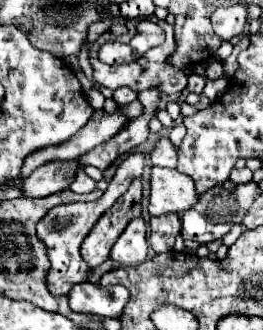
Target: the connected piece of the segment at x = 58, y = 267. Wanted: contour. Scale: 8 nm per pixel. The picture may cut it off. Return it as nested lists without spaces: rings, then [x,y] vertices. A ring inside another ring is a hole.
[[[132,153],[128,155],[122,165],[118,167],[114,179],[108,183],[108,189],[104,191],[104,195],[98,201],[92,203],[66,203],[66,205],[58,205],[54,209],[50,209],[42,221],[38,221],[36,225],[36,235],[38,239],[42,239],[42,243],[46,245],[46,255],[50,259],[50,271],[46,275],[46,285],[48,291],[52,295],[66,295],[70,291],[72,285],[86,281],[88,275],[88,265],[82,259],[80,254],[80,247],[84,238],[88,235],[88,231],[94,227],[94,223],[98,221],[100,215],[104,215],[114,203],[116,199],[130,187],[130,183],[142,175],[144,169],[144,155],[142,153]],[[70,235],[70,237],[66,237]]]

